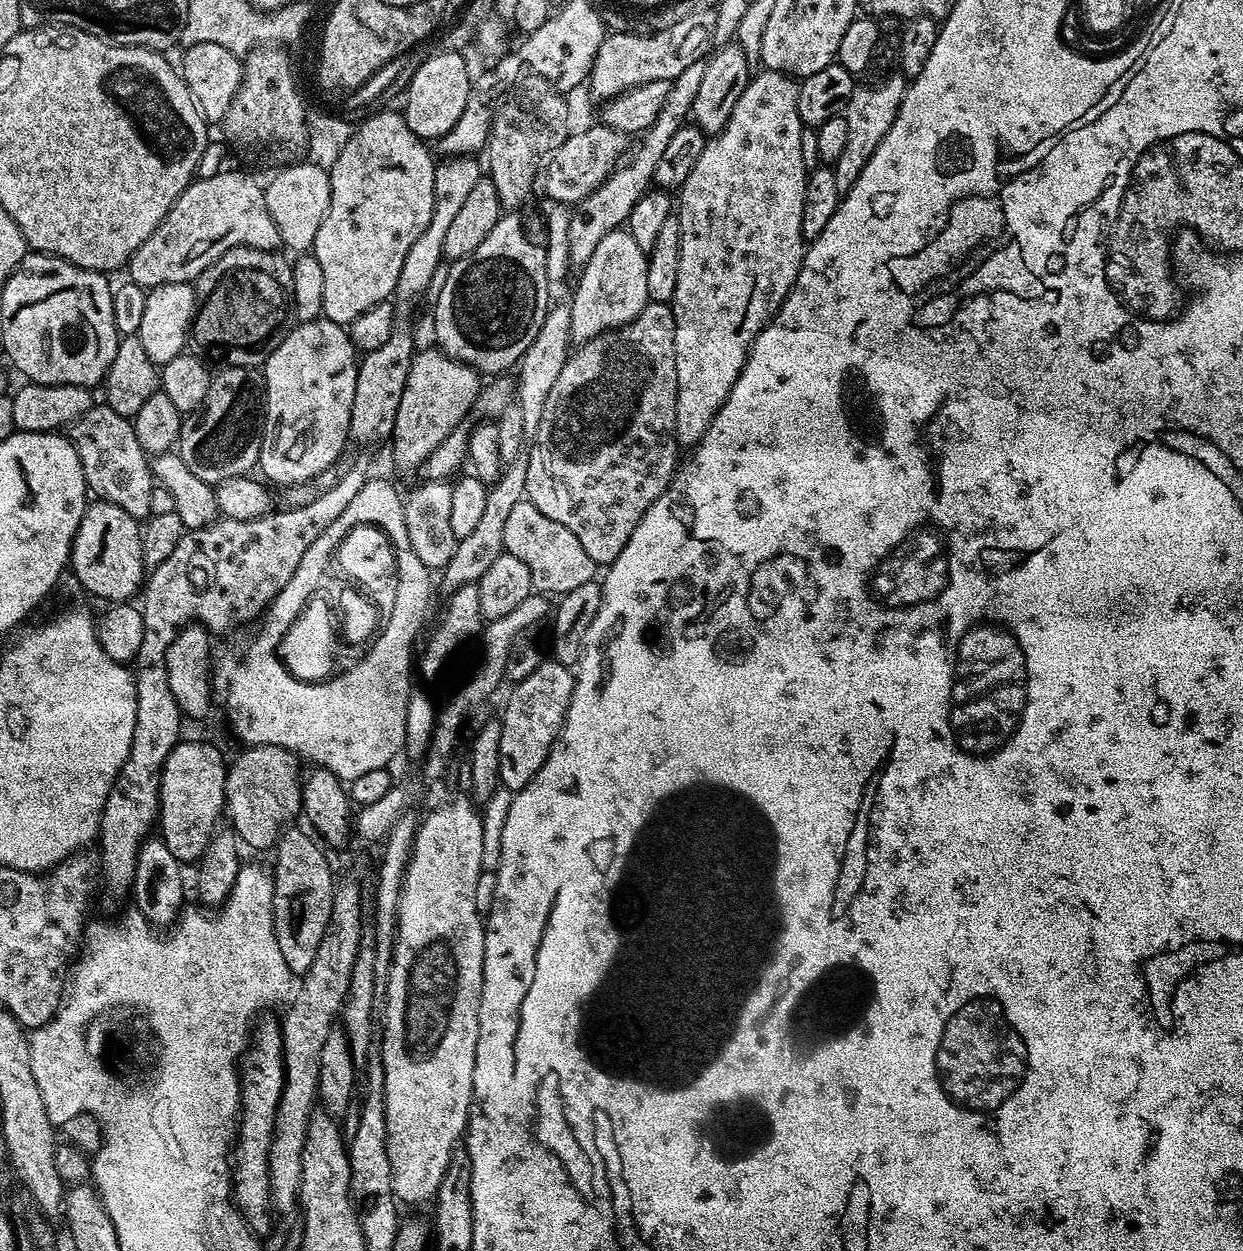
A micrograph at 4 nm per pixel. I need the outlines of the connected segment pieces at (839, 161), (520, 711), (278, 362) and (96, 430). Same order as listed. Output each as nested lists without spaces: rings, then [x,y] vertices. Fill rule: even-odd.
[[[888,74],[877,80],[880,80],[877,84],[861,83],[857,86],[842,113],[846,118],[846,147],[842,150],[842,154],[838,154],[834,165],[834,182],[838,182],[838,190],[841,194],[848,192],[850,186],[858,182],[858,174],[862,174],[862,166],[870,162],[870,154],[878,150],[878,142],[886,138],[886,130],[890,130],[902,106],[902,98],[906,91],[905,77],[900,74]]]
[[[548,658],[538,666],[538,670],[534,670],[534,674],[530,674],[530,678],[522,678],[522,682],[511,689],[504,716],[499,717],[502,726],[500,782],[505,789],[509,788],[509,793],[522,791],[530,778],[538,774],[542,762],[546,762],[548,752],[568,713],[575,681],[571,667],[560,663],[556,658]]]
[[[317,318],[295,326],[297,328],[293,332],[292,329],[285,331],[284,341],[262,365],[266,403],[258,472],[265,481],[279,486],[306,482],[306,478],[314,478],[314,474],[322,474],[322,470],[333,467],[337,463],[335,460],[343,454],[344,444],[349,443],[350,410],[354,406],[358,367],[358,349],[352,345],[349,329],[345,325]]]
[[[100,402],[68,425],[66,435],[74,450],[78,450],[88,490],[93,497],[108,500],[114,506],[122,506],[122,510],[126,510],[126,514],[133,516],[137,522],[143,522],[152,515],[152,465],[148,453],[142,450],[138,442],[138,434],[129,417],[118,414],[107,403]]]

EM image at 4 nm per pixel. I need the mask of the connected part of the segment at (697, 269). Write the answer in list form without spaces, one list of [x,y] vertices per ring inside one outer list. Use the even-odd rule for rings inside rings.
[[[760,70],[748,81],[746,90],[742,90],[742,98],[738,98],[738,106],[734,106],[734,114],[730,114],[730,120],[720,132],[715,133],[705,143],[698,162],[694,162],[694,170],[690,170],[690,178],[678,190],[678,215],[680,217],[680,229],[682,230],[682,242],[678,254],[678,286],[674,286],[674,298],[672,299],[672,313],[674,314],[674,362],[678,370],[678,394],[674,406],[674,430],[676,431],[676,443],[681,449],[691,450],[706,434],[714,414],[726,402],[734,382],[738,382],[742,366],[746,362],[748,352],[756,341],[756,336],[767,324],[772,321],[774,314],[782,306],[782,302],[788,297],[788,291],[794,286],[794,282],[800,273],[800,267],[804,261],[806,241],[802,234],[802,202],[804,191],[808,181],[809,169],[804,167],[802,158],[802,130],[806,127],[798,114],[798,90],[799,83],[793,77],[784,72],[769,72]]]

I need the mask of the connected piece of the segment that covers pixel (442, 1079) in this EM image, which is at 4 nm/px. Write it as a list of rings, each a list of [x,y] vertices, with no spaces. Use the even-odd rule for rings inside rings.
[[[467,795],[456,796],[453,800],[445,802],[441,808],[436,808],[432,813],[425,815],[420,821],[420,827],[417,830],[417,834],[413,842],[413,850],[409,856],[408,868],[405,870],[404,885],[401,887],[400,906],[398,908],[398,916],[396,918],[396,945],[392,948],[392,965],[388,972],[388,986],[386,989],[386,995],[388,995],[388,1001],[384,1004],[384,1037],[379,1037],[378,1051],[380,1054],[380,1061],[384,1067],[384,1109],[386,1110],[386,1150],[388,1151],[388,1157],[390,1158],[390,1170],[392,1171],[392,1189],[396,1191],[397,1201],[403,1202],[404,1200],[408,1204],[424,1204],[427,1202],[435,1201],[436,1191],[442,1186],[442,1178],[446,1174],[448,1169],[449,1158],[452,1153],[457,1151],[459,1142],[461,1143],[462,1137],[465,1135],[468,1122],[470,1119],[470,1113],[468,1111],[474,1108],[474,1101],[472,1098],[472,1087],[474,1086],[474,1058],[478,1054],[478,1006],[480,1005],[480,999],[482,998],[482,982],[484,981],[484,926],[486,923],[485,917],[478,910],[477,895],[478,895],[478,882],[481,873],[485,871],[486,865],[484,865],[484,820],[480,817],[480,812],[475,808],[477,805],[473,803]]]

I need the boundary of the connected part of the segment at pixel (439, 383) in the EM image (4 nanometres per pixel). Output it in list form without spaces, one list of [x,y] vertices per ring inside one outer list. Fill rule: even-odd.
[[[431,346],[425,352],[417,351],[412,357],[410,374],[406,378],[406,390],[402,390],[402,402],[398,402],[398,418],[394,418],[394,430],[390,437],[392,460],[404,472],[420,470],[437,450],[440,443],[460,424],[469,419],[475,399],[482,387],[481,373],[460,360],[450,358],[439,347]]]

